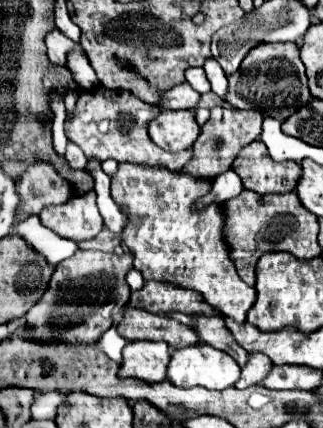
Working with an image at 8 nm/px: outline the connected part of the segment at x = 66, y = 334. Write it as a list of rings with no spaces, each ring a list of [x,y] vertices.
[[[77,250],[71,258],[63,260],[43,298],[25,314],[27,320],[27,330],[31,334],[31,342],[63,342],[63,344],[95,344],[103,332],[107,332],[113,324],[113,316],[121,312],[121,308],[129,302],[129,286],[125,282],[125,274],[133,266],[133,256],[131,254],[109,254],[109,252],[99,252],[99,250]]]

